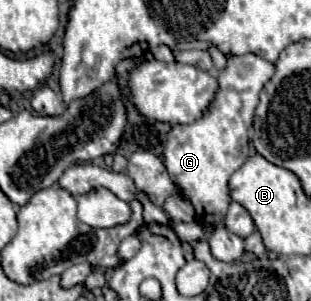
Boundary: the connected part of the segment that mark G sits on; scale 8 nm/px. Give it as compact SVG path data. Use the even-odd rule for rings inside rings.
M233 56L227 60L227 68L219 74L219 94L207 114L191 124L177 124L169 132L163 158L167 172L179 192L193 204L195 220L201 226L217 226L231 204L229 178L243 166L249 154L249 128L253 124L253 112L259 104L259 92L265 82L275 74L275 64L255 56Z

